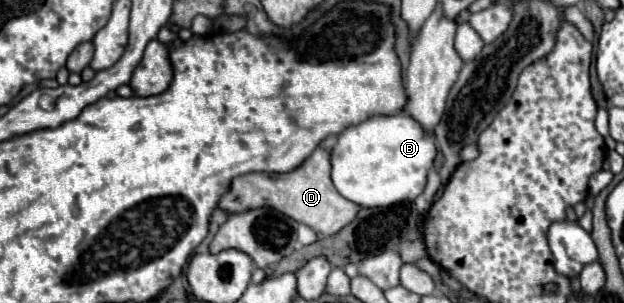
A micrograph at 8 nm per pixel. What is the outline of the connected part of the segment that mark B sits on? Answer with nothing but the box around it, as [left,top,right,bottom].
[332,113,436,207]

